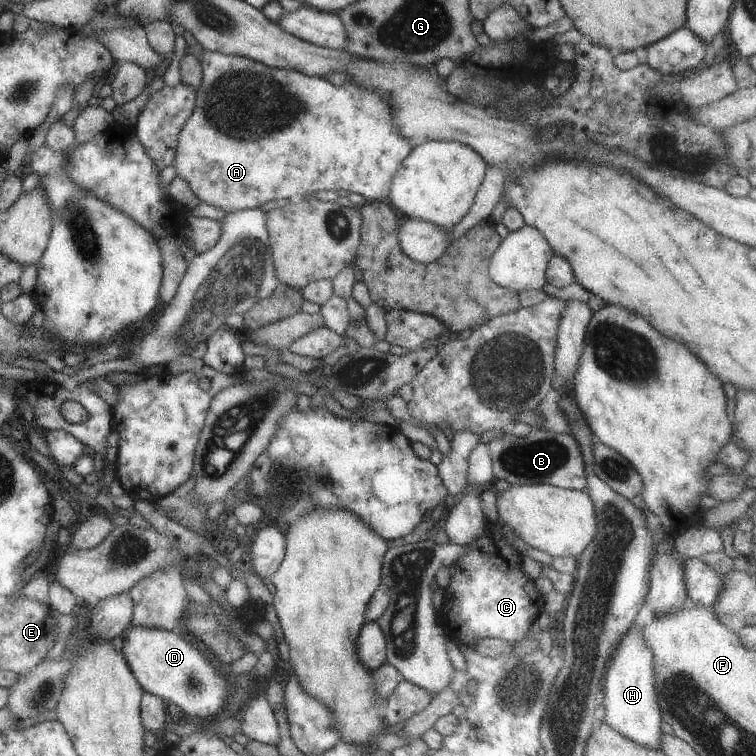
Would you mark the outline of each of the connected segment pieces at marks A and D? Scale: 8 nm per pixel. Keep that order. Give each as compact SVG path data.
M202 50L197 59L201 66L201 82L195 89L194 108L191 116L185 120L185 124L183 124L179 136L177 136L175 160L173 160L172 166L177 172L176 176L187 182L191 192L199 201L231 213L244 209L257 209L261 204L269 201L293 201L298 198L312 196L323 190L345 195L357 193L366 202L384 201L387 198L393 174L397 172L397 168L401 166L405 156L411 152L409 140L401 138L395 124L393 124L395 118L393 118L392 107L388 104L388 101L382 99L374 91L364 89L349 80L343 82L343 84L341 83L341 86L334 86L325 77L312 77L302 72L276 69L237 55Z
M130 625L128 629L123 638L121 655L143 693L157 696L166 705L173 704L180 708L182 718L205 723L218 716L231 696L223 666L217 670L196 648L195 642L181 631Z

